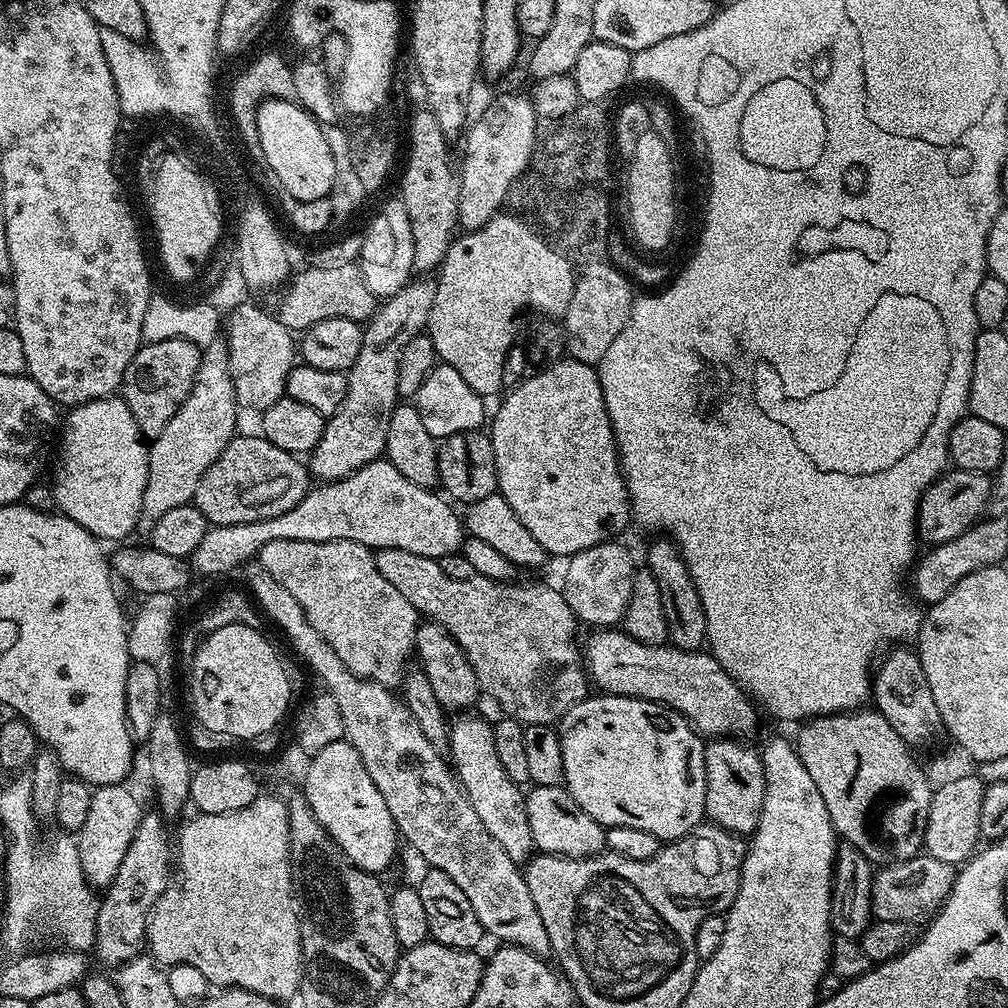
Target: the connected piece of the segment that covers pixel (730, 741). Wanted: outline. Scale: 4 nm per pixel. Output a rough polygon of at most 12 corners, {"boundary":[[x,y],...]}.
{"boundary":[[704,745],[705,817],[751,834],[766,786],[759,751]]}

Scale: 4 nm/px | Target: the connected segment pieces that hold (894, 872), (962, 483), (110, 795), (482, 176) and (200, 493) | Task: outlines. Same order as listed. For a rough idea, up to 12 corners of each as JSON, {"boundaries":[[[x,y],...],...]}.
{"boundaries":[[[927,854],[872,877],[872,912],[921,922],[952,893],[957,869]],[[948,470],[916,511],[919,539],[950,542],[981,519],[993,477]],[[127,783],[99,785],[76,845],[82,874],[107,888],[138,830]],[[496,100],[467,125],[459,227],[501,211],[538,147],[536,105]],[[237,434],[202,474],[196,509],[213,524],[294,510],[303,459]]]}

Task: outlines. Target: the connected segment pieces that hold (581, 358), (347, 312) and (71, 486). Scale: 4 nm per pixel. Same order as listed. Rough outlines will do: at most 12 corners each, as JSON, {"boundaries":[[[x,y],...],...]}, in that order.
{"boundaries":[[[603,263],[577,279],[565,353],[599,365],[626,326],[628,277]],[[356,264],[297,271],[274,312],[303,330],[366,322],[378,298]],[[123,395],[63,417],[56,508],[101,542],[140,523],[146,438]]]}

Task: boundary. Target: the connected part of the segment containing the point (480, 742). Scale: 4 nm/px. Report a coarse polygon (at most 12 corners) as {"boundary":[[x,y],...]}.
{"boundary":[[492,724],[448,730],[454,775],[486,834],[517,862],[533,855],[525,793],[502,770]]}

